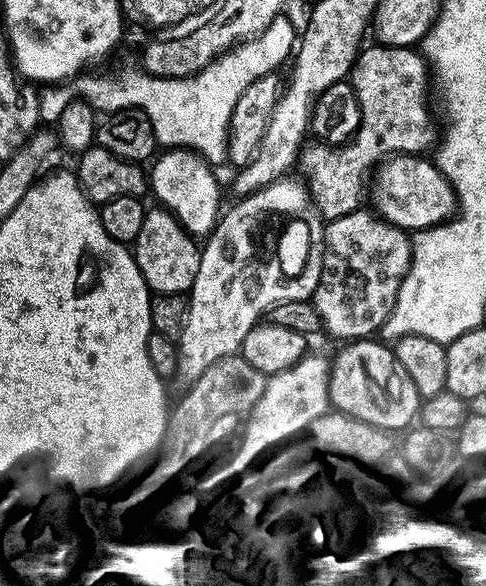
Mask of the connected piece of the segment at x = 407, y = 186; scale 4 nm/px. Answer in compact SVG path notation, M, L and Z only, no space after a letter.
M418 154L394 155L383 160L376 167L369 188L370 207L393 226L411 234L420 232L423 228L445 224L457 212L453 186L434 162L422 159L425 158Z

